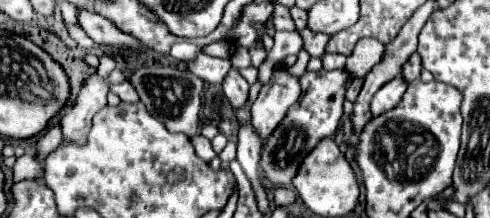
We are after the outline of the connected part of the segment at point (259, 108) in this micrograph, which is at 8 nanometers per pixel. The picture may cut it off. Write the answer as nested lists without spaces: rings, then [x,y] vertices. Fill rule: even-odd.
[[[284,68],[274,72],[270,84],[260,90],[252,106],[252,128],[260,142],[268,142],[272,130],[284,120],[288,108],[298,100],[300,84],[296,76],[290,76]]]

